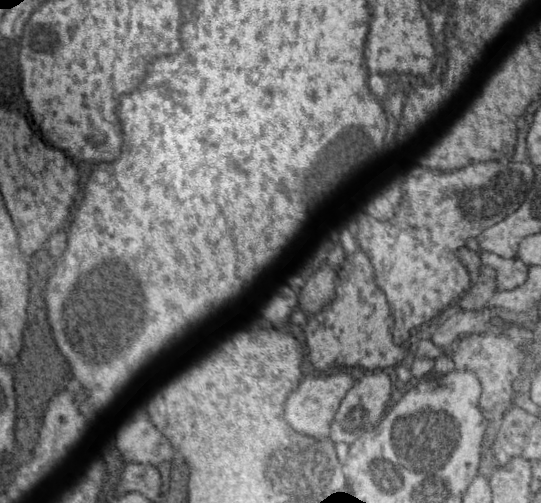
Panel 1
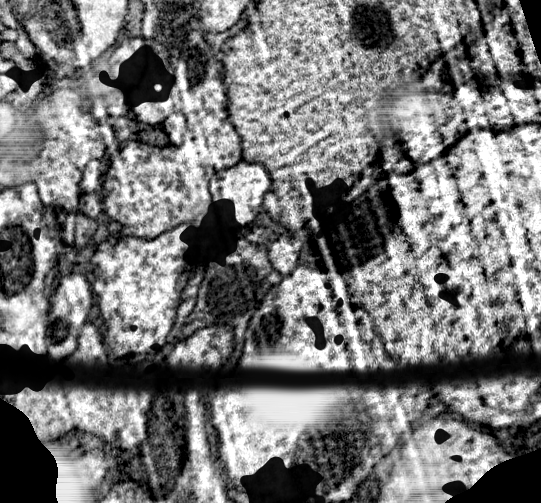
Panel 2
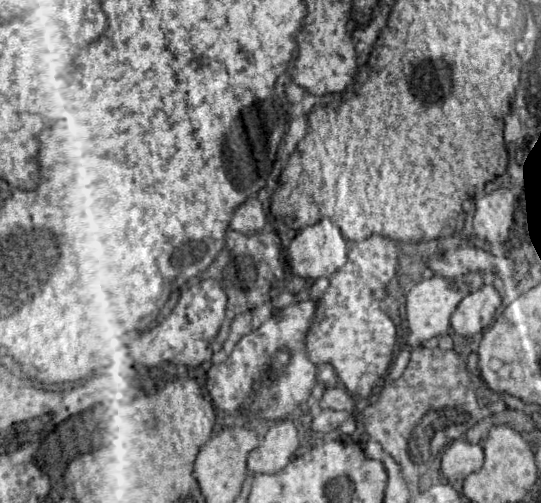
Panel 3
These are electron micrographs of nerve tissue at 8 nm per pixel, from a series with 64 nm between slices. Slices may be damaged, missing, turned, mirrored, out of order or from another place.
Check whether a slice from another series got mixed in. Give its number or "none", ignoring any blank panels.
none

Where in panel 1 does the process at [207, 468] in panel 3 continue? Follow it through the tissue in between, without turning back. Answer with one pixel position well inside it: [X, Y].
[309, 411]

